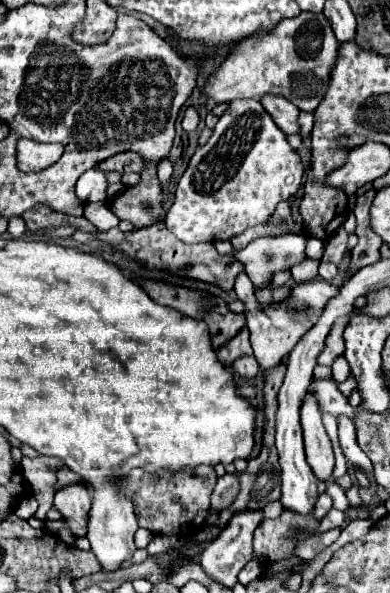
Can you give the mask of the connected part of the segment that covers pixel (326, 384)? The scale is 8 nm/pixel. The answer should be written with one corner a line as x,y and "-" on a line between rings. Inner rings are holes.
312,377
312,383
310,383
308,391
316,395
320,409
330,413
332,417
338,419
338,417
344,415
350,421
356,419
356,407
348,405
348,397
340,393
334,379
316,379
316,377

